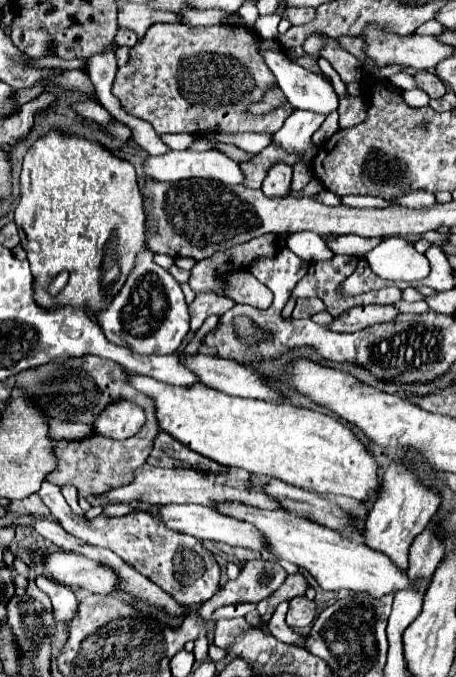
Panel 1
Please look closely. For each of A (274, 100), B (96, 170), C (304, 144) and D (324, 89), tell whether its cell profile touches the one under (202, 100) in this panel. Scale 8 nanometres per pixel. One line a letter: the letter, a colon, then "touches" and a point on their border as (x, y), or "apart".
A: touches (262, 100)
B: apart
C: touches (284, 122)
D: touches (268, 66)

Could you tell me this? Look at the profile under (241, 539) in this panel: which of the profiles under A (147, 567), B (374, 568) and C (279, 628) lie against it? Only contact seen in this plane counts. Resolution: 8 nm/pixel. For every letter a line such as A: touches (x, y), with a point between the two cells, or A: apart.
A: touches (173, 529)
B: touches (241, 521)
C: apart

